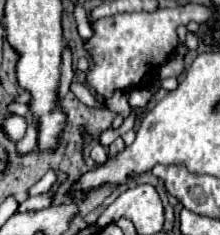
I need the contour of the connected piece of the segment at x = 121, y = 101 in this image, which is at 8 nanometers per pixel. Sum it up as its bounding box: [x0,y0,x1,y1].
[103,90,131,118]

